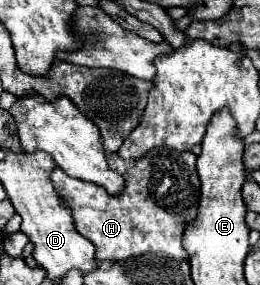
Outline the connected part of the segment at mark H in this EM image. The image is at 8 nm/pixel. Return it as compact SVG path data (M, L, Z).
M151 150L151 154L145 154L143 158L137 158L135 162L123 162L123 158L119 158L117 152L111 152L109 166L117 170L125 180L123 192L117 196L109 196L97 184L71 178L59 168L51 172L51 182L55 186L55 192L61 196L65 208L71 210L71 218L79 234L83 234L95 244L97 260L127 260L131 256L147 254L147 252L161 252L161 254L181 260L181 258L187 258L187 252L181 246L185 222L195 218L197 204L199 204L199 178L195 170L195 160L197 156L193 152Z

